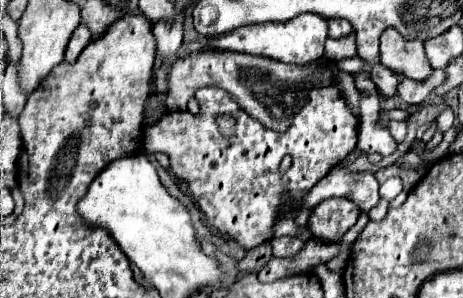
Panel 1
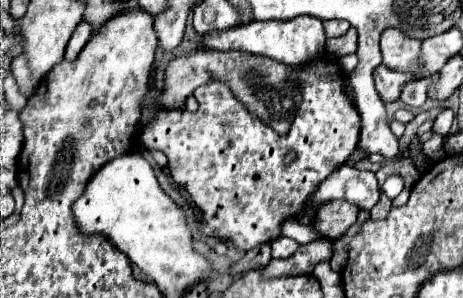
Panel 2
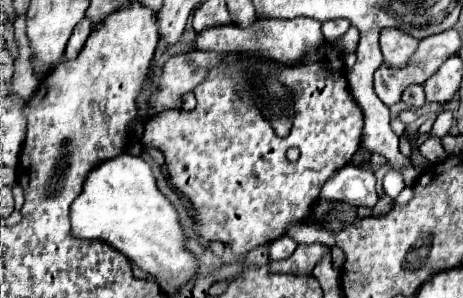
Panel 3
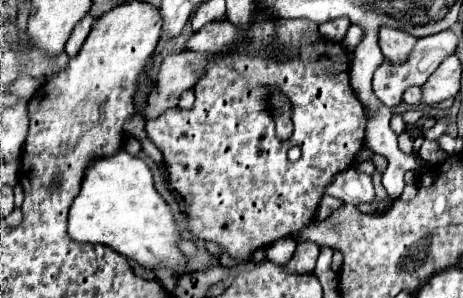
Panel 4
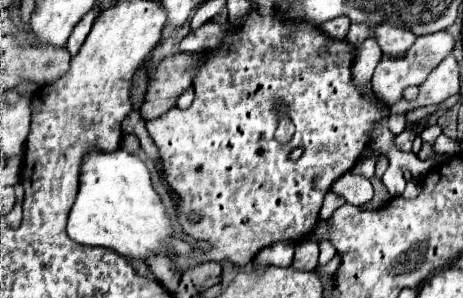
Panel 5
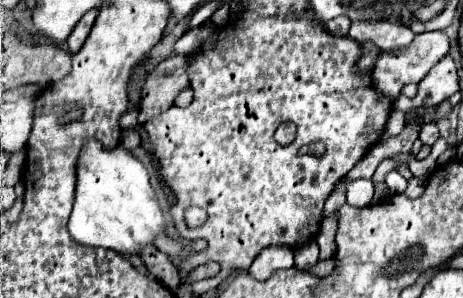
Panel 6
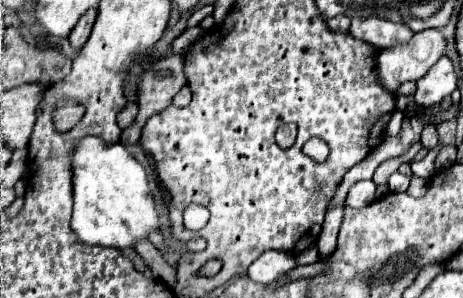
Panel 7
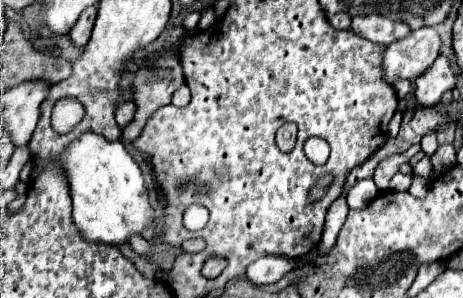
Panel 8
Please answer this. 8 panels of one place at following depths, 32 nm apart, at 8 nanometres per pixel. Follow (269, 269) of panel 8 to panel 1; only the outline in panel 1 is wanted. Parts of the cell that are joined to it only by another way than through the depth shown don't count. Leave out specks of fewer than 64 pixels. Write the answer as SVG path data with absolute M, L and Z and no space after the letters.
M282 236L282 238L272 238L270 244L272 244L272 252L276 258L290 258L290 256L300 254L304 240L298 236Z

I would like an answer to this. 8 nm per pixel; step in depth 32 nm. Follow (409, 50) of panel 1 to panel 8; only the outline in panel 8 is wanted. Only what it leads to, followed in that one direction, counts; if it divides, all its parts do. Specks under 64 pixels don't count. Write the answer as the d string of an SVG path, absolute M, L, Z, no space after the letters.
M370 14L370 16L356 16L352 18L352 32L374 42L374 44L384 44L390 46L398 38L404 38L410 34L408 24L404 22L392 22L386 16Z

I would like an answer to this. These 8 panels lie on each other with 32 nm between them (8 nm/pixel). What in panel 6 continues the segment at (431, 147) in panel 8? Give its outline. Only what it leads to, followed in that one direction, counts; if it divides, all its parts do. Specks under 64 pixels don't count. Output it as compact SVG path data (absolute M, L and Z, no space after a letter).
M424 124L422 126L422 132L420 132L420 140L428 146L432 146L436 142L436 138L440 136L440 130L436 124Z

